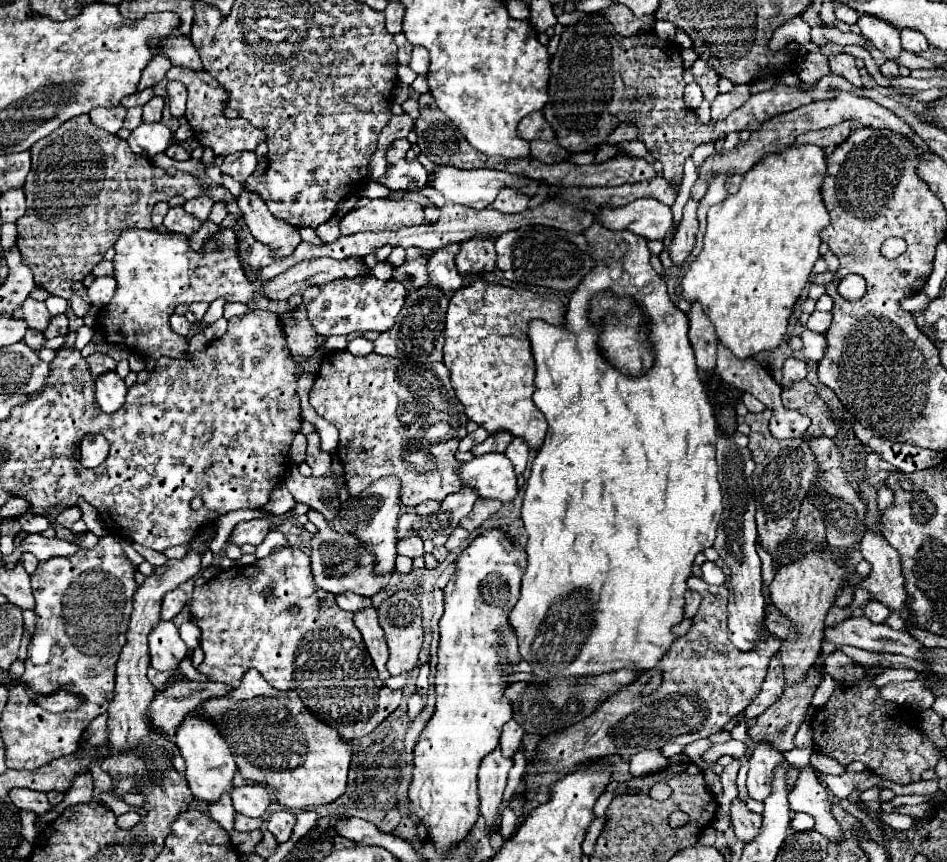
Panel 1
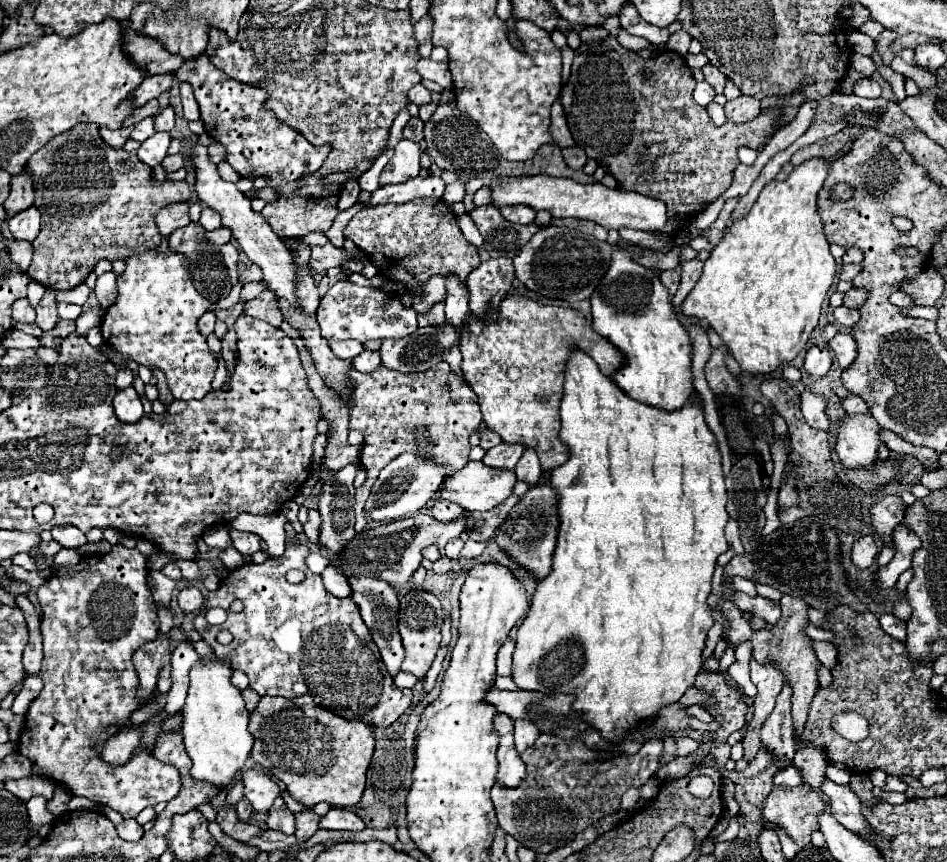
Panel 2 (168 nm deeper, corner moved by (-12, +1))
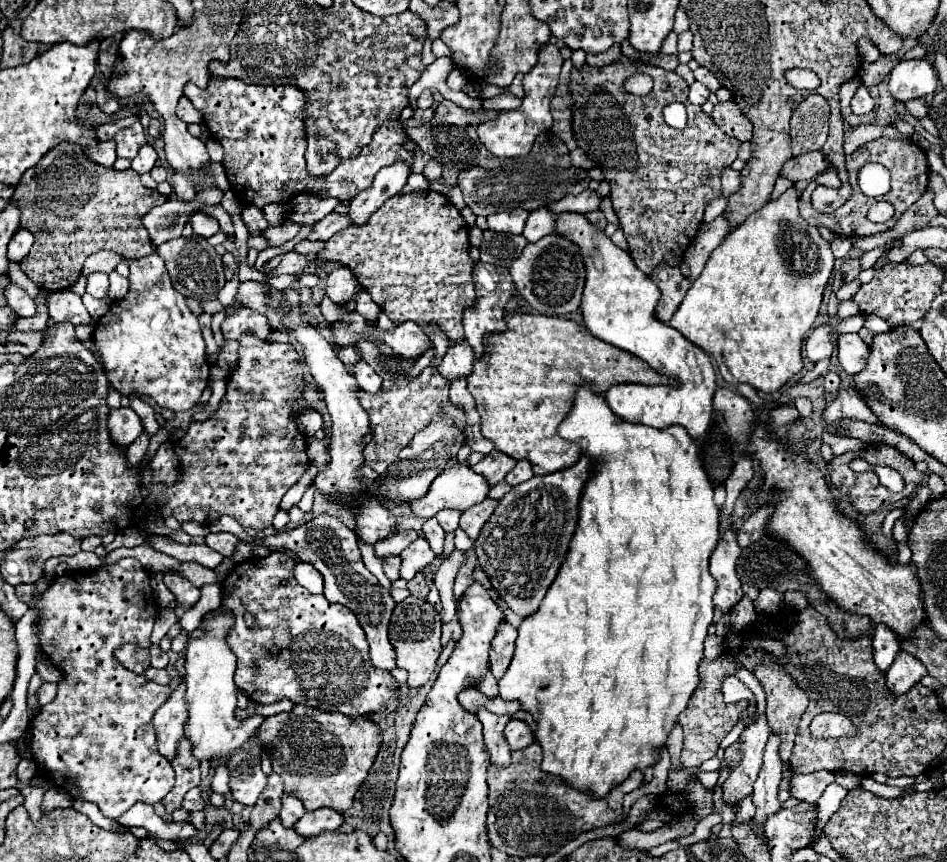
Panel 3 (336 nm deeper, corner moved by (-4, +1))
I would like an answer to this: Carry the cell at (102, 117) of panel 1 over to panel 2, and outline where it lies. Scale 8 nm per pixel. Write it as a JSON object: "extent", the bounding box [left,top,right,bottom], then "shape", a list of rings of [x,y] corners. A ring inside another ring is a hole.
{"extent":[100,126,132,148],"shape":[[[106,126],[100,128],[100,136],[104,138],[106,144],[118,148],[118,146],[124,146],[124,142],[130,138],[130,132],[132,132],[132,126],[128,128],[118,128],[118,130],[106,130]]]}

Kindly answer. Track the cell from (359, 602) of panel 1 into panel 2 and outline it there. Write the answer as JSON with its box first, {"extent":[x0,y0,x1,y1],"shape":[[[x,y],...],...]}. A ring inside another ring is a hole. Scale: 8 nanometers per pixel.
{"extent":[322,566,350,598],"shape":[[[330,566],[322,572],[322,580],[324,580],[324,588],[334,594],[336,598],[350,598],[350,584],[348,578],[342,576],[336,570],[330,570]]]}

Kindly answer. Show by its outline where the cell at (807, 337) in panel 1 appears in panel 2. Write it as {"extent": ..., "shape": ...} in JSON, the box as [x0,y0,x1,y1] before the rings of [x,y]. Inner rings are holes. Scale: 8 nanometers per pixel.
{"extent":[828,332,856,368],"shape":[[[838,332],[830,342],[828,342],[828,350],[834,354],[834,358],[838,360],[838,364],[842,368],[850,366],[852,360],[856,358],[856,342],[848,332]]]}

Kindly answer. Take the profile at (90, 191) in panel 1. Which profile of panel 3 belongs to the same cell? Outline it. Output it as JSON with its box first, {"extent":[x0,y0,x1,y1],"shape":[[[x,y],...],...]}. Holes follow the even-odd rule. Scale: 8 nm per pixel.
{"extent":[12,142,168,292],"shape":[[[62,142],[34,168],[26,170],[12,196],[12,202],[22,212],[20,228],[34,234],[34,246],[20,266],[28,278],[48,292],[70,288],[78,280],[84,260],[100,250],[112,250],[124,258],[142,258],[154,252],[142,218],[152,206],[168,198],[140,194],[140,180],[132,170],[116,172],[104,166],[84,170],[84,162],[88,158],[80,146]]]}

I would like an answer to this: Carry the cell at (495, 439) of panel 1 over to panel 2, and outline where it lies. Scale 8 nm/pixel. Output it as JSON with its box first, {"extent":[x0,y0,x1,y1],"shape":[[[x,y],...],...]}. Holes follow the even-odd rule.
{"extent":[482,442,524,470],"shape":[[[502,442],[502,444],[494,446],[494,448],[490,448],[486,452],[486,456],[482,458],[482,462],[486,466],[492,466],[492,468],[510,470],[510,468],[516,466],[516,462],[520,460],[522,452],[524,452],[524,444],[504,444]]]}

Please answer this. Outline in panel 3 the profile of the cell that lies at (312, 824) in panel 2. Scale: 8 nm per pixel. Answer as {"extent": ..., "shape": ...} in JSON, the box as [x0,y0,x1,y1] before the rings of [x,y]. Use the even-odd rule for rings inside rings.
{"extent":[280,794,306,828],"shape":[[[282,794],[280,820],[282,820],[284,826],[292,828],[292,826],[298,822],[298,818],[302,818],[304,812],[306,812],[306,810],[304,810],[304,806],[302,806],[302,802],[300,802],[298,798],[294,798],[294,796],[290,796],[290,794]]]}

